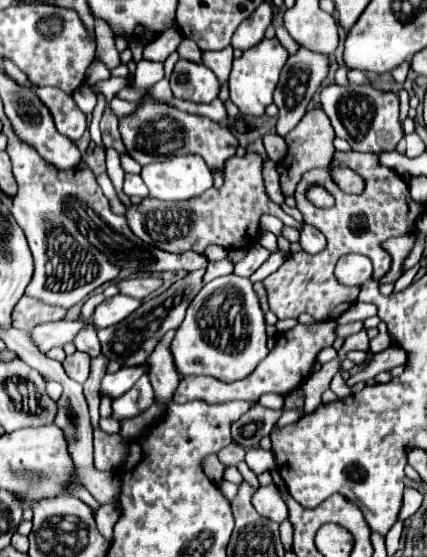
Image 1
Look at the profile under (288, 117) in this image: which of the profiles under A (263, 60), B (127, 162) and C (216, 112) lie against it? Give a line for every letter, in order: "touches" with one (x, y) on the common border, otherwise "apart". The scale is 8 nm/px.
A: touches (279, 77)
B: apart
C: apart

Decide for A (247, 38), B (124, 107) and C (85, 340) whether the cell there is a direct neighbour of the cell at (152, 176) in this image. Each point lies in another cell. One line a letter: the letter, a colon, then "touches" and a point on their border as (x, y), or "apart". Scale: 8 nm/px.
A: apart
B: apart
C: apart

